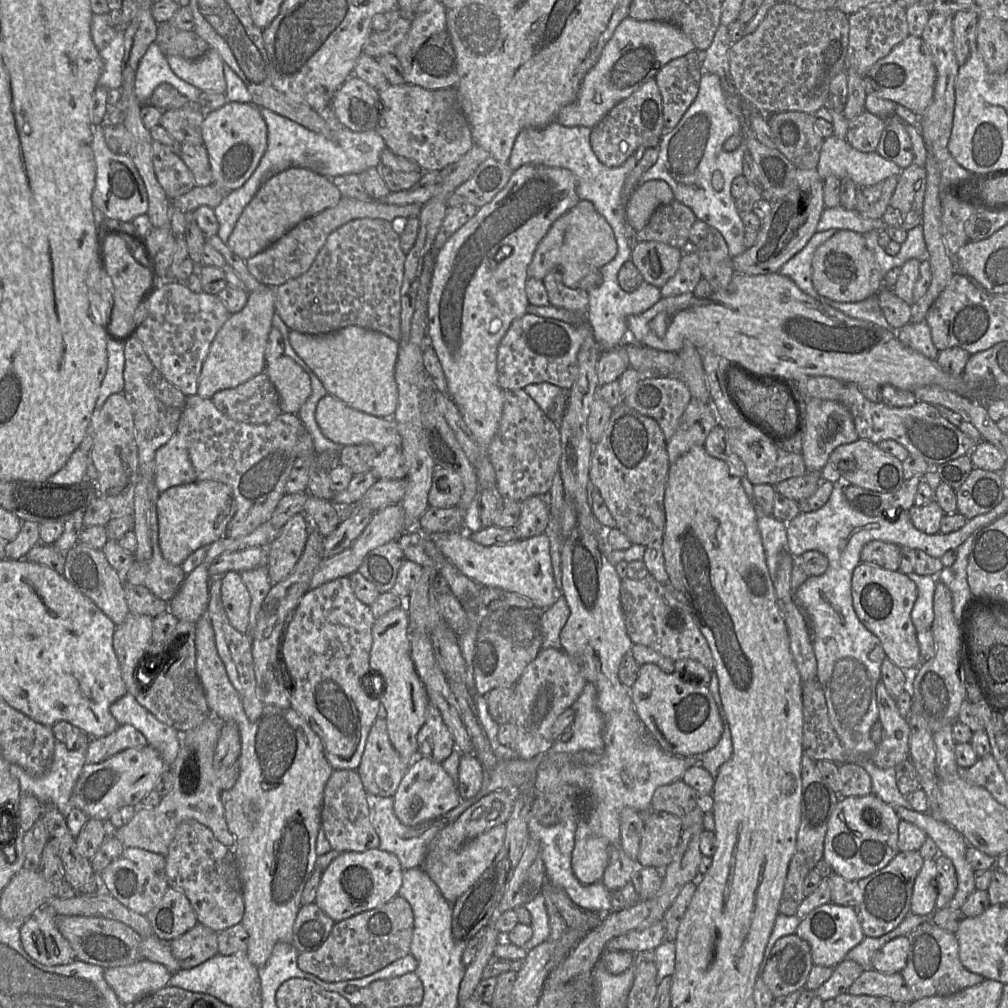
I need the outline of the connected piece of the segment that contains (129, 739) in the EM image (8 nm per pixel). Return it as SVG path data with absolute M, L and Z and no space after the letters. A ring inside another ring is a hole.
M119 725L111 734L101 738L91 738L86 752L88 764L98 764L111 756L130 748L148 745L144 735L131 725Z

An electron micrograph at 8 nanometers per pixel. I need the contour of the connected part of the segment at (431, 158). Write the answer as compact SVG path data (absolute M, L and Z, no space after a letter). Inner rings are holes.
M407 83L390 84L385 90L379 92L379 95L380 115L376 132L393 153L415 161L423 171L441 171L460 159L474 145L469 122L458 104L458 93L454 88L429 90Z

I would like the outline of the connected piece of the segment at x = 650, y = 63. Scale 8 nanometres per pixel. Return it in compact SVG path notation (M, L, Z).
M624 18L596 64L584 76L575 100L559 111L556 121L567 127L593 128L614 106L654 78L664 65L694 50L696 48L690 37L672 24Z

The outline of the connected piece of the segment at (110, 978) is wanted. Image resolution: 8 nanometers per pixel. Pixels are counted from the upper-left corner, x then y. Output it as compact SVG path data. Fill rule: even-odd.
M147 959L128 966L107 968L104 974L106 982L126 1007L167 986L172 976L163 964Z

